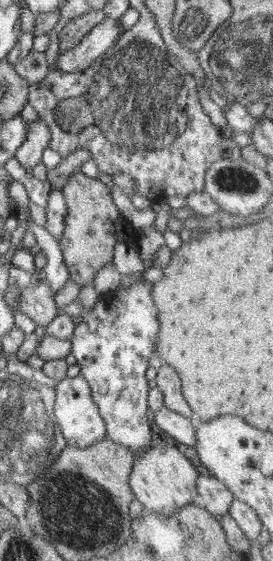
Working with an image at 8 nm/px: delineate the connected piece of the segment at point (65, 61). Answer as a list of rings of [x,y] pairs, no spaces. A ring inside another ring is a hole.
[[[106,17],[85,36],[77,46],[61,51],[55,59],[55,70],[63,73],[83,71],[89,67],[101,54],[109,50],[123,33],[119,21]]]

